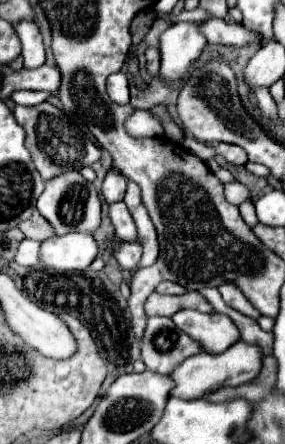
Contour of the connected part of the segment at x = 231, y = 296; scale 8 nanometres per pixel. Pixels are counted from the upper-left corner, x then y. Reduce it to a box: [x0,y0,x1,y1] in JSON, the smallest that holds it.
[218,283,260,319]

